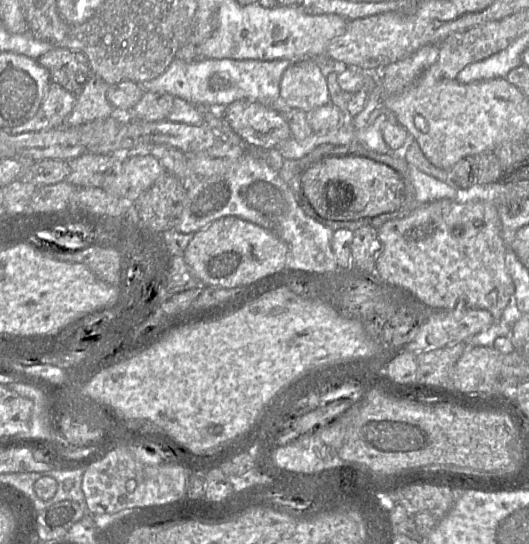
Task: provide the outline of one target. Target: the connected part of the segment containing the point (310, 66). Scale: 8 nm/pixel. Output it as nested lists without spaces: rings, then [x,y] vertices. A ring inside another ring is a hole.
[[[312,59],[295,61],[285,70],[280,95],[285,105],[306,113],[330,103],[327,77]]]

